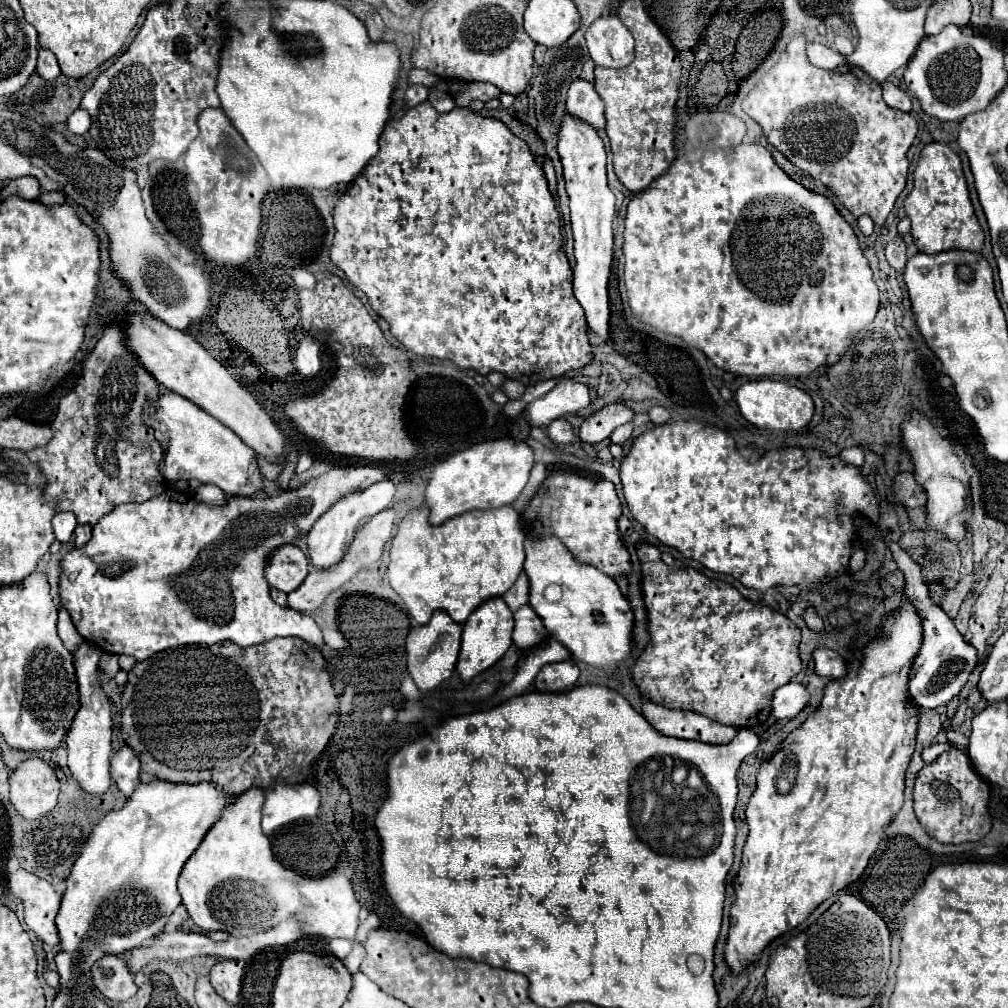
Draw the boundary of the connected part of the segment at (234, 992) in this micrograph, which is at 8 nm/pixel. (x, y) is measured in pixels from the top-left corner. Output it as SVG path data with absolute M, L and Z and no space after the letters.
M222 960L222 962L216 962L210 970L210 982L214 990L230 1004L238 1002L244 966L246 966L244 960Z

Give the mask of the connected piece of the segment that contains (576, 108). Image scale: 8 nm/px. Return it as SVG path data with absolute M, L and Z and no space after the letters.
M576 78L570 84L568 90L568 102L566 110L570 114L576 114L578 118L584 118L584 122L592 124L592 128L602 130L604 128L604 102L596 94L594 86L582 78Z

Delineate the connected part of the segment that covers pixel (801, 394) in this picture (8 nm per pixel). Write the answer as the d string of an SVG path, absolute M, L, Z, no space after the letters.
M752 380L744 382L736 390L736 404L742 412L742 416L756 428L760 430L770 430L770 432L794 432L810 424L814 416L814 402L808 392L790 386L788 382L778 382L778 380Z

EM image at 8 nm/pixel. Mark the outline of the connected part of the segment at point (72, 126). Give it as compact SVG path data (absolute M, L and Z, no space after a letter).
M78 108L78 110L68 118L68 124L66 124L66 126L68 126L68 130L70 130L72 134L86 134L90 124L92 124L92 120L88 118L86 110Z

